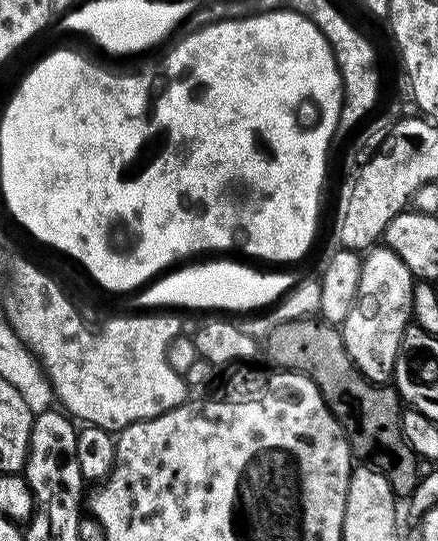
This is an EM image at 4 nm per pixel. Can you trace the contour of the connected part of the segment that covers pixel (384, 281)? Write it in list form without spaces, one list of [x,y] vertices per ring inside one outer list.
[[[376,244],[362,255],[355,302],[342,322],[341,333],[353,364],[357,364],[370,382],[387,384],[392,381],[402,336],[413,318],[412,296],[413,276],[397,252],[385,244]]]

